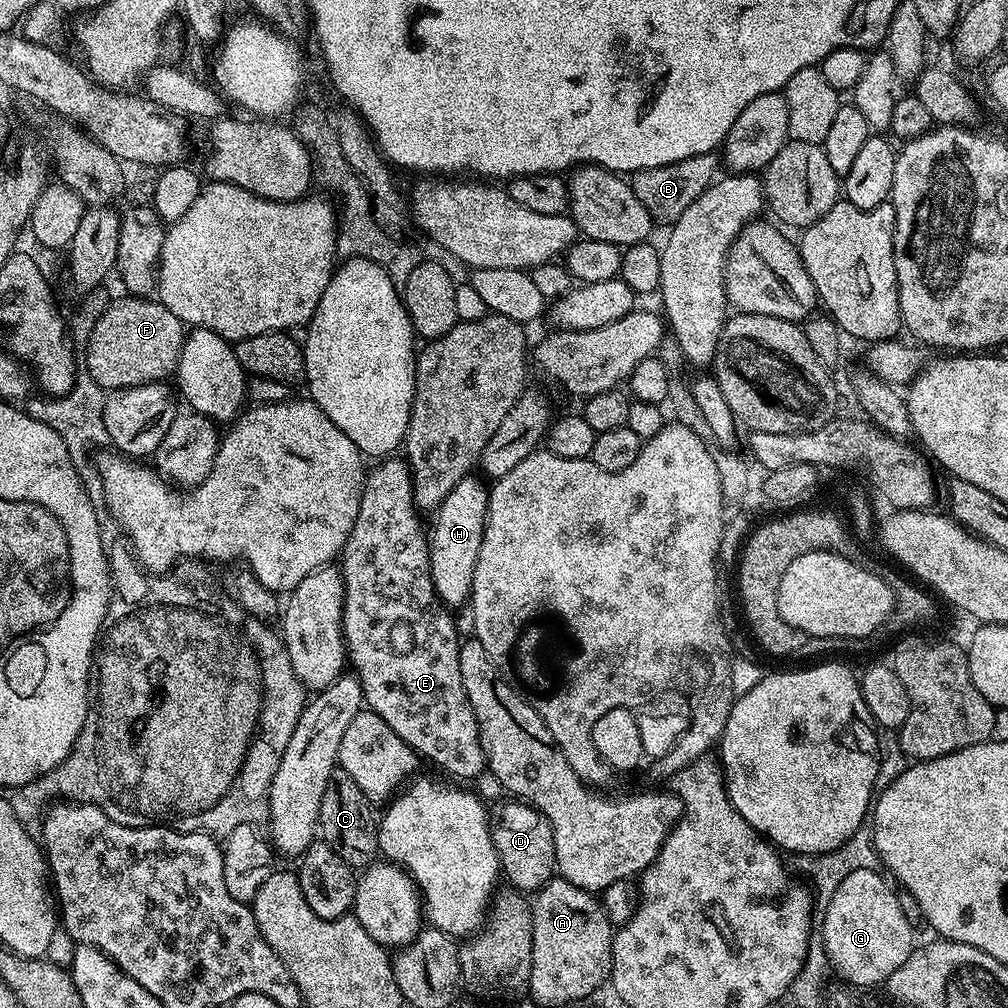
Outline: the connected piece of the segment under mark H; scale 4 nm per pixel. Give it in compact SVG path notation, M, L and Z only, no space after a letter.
M479 475L464 476L435 509L436 521L430 524L428 557L436 599L452 610L459 604L467 605L472 595L474 566L478 562L478 550L482 550L482 534L488 520L489 491L489 485Z

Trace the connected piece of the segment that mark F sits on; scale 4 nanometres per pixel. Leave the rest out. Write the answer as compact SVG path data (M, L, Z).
M131 294L123 298L125 300L113 299L98 322L94 322L90 338L82 348L82 364L88 367L86 375L105 390L167 381L175 373L182 354L186 335L184 321L170 314L159 299Z

